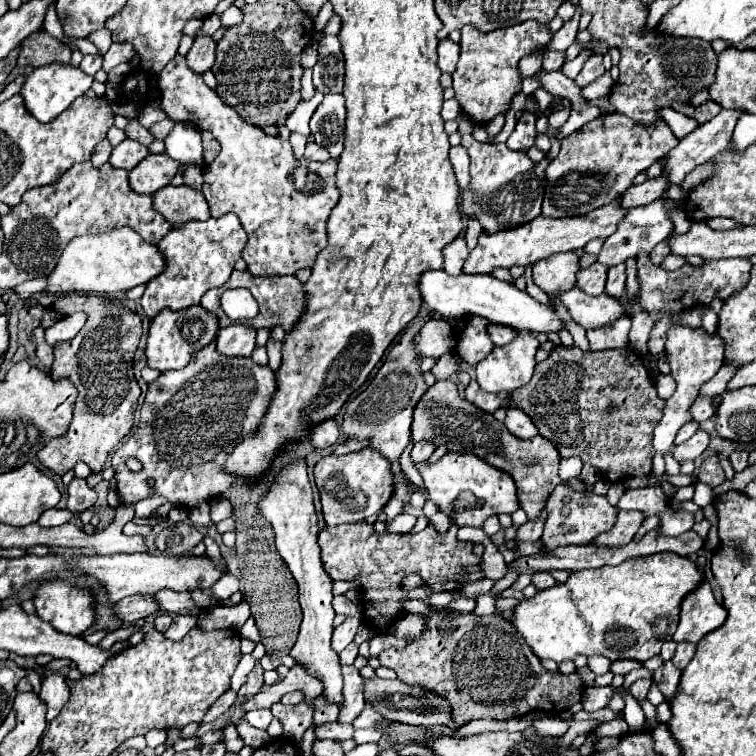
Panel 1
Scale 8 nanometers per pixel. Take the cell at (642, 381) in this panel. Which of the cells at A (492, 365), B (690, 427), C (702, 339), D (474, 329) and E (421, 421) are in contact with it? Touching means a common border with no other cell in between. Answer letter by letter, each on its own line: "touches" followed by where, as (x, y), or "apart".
A: touches (527, 382)
B: apart
C: touches (656, 425)
D: apart
E: touches (551, 443)

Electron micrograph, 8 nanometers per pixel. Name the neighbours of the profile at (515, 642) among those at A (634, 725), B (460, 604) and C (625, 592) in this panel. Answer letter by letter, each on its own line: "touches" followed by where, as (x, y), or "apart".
A: apart
B: touches (456, 613)
C: touches (525, 641)

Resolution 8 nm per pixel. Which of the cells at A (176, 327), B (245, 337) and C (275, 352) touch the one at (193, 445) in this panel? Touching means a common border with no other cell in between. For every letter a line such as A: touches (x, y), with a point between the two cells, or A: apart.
A: touches (189, 360)
B: touches (228, 355)
C: touches (271, 368)

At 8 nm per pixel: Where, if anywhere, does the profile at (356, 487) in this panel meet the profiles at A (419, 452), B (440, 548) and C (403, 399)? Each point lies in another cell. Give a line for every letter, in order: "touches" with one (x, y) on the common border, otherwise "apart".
A: apart
B: touches (345, 523)
C: touches (380, 454)

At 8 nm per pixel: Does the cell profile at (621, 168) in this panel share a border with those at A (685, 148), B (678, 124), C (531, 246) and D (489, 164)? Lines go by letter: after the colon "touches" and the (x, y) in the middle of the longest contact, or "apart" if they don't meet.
A: touches (671, 149)
B: touches (670, 129)
C: touches (584, 213)
D: touches (546, 186)

